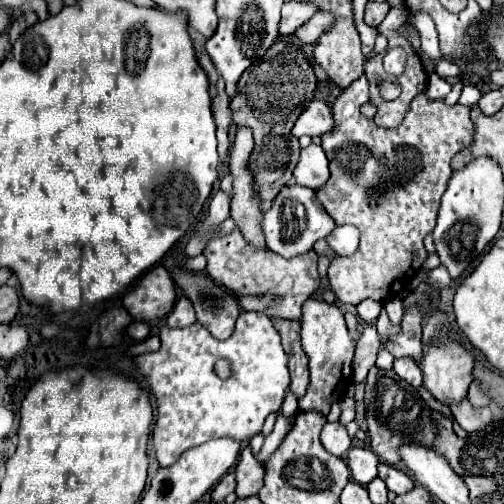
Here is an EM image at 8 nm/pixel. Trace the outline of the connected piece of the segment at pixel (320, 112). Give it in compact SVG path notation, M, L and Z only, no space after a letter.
M308 101L304 113L298 117L292 129L292 135L294 137L302 137L302 135L314 137L314 135L328 133L332 125L334 125L334 119L332 119L332 111L326 105L326 101Z

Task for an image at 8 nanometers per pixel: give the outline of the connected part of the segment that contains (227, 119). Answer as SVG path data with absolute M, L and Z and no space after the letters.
M218 79L218 95L214 99L214 119L216 119L216 125L218 125L218 153L221 159L221 164L226 165L228 163L228 127L232 123L232 109L228 107L228 97L224 95L224 83L222 79Z

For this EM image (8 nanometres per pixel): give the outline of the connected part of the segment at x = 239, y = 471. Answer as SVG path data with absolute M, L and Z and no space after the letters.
M250 445L242 447L240 461L236 463L236 495L238 497L252 497L258 495L262 489L264 479L264 465L258 463L250 451Z

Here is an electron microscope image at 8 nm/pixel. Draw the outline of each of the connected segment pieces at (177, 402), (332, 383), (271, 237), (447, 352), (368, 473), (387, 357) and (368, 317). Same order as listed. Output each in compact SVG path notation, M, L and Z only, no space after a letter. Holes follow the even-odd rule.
M242 311L236 321L234 333L226 341L214 339L208 333L208 329L204 329L200 323L194 323L184 329L162 327L160 339L162 339L162 347L158 351L144 353L134 359L134 367L140 371L143 382L149 392L156 397L156 403L158 403L158 419L152 431L152 445L154 445L160 467L168 467L176 463L186 449L196 447L210 439L230 437L236 441L246 441L254 437L256 433L260 433L264 419L270 413L280 411L286 389L290 385L288 357L282 349L278 331L274 329L272 321L264 313ZM218 359L230 361L228 379L216 379L214 365Z
M308 299L302 307L302 347L310 359L310 385L306 395L298 401L302 411L316 409L328 415L330 405L340 401L348 387L352 385L352 357L354 357L354 339L348 335L344 313L326 301Z
M286 185L284 189L280 189L272 209L266 211L262 219L262 229L266 235L268 249L284 259L292 259L296 255L304 255L312 251L314 243L318 239L328 237L334 227L336 223L332 221L332 217L328 217L328 213L324 213L324 207L316 199L316 193L300 185Z
M438 341L426 347L420 361L424 387L442 405L462 401L472 383L472 355L456 341Z
M356 447L356 449L348 451L348 467L352 471L352 477L360 485L368 485L378 475L378 471L376 471L378 463L380 463L380 459L370 449Z
M380 346L375 365L380 369L389 370L392 369L393 362L394 362L394 357L389 353L386 347Z
M366 299L366 301L364 301L364 303L360 303L356 309L358 309L358 315L360 315L366 323L372 323L372 321L376 321L376 317L380 315L382 305L380 305L378 301Z

